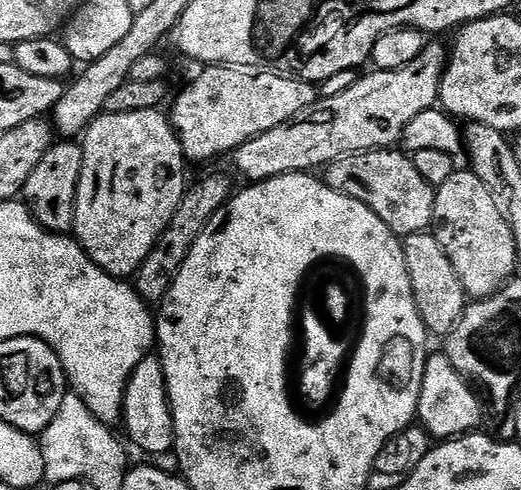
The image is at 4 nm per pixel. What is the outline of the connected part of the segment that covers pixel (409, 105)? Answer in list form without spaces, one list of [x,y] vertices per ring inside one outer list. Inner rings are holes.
[[[430,42],[420,58],[408,62],[408,66],[400,66],[400,70],[370,70],[367,76],[359,75],[355,84],[343,93],[320,98],[296,114],[294,120],[244,142],[244,146],[232,154],[234,168],[246,182],[257,182],[289,172],[313,173],[336,158],[357,152],[394,148],[402,139],[404,126],[408,126],[416,114],[424,114],[424,110],[439,103],[438,91],[447,63],[447,49]]]

